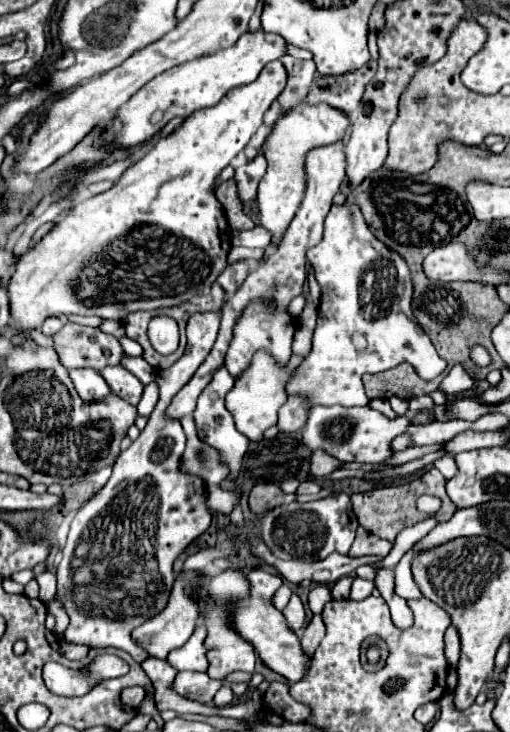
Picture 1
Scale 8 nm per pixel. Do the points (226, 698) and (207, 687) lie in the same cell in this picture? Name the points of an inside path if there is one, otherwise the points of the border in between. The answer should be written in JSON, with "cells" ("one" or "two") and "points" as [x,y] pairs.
{"cells":"two","points":[[212,703],[212,698],[214,698],[216,692],[218,692],[218,690],[224,685],[224,681]]}

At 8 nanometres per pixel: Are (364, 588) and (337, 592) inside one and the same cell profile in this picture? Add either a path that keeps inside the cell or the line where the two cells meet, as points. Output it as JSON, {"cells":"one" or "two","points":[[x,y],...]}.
{"cells":"two","points":[[349,599],[350,590],[352,589],[352,582],[354,582],[354,576]]}

